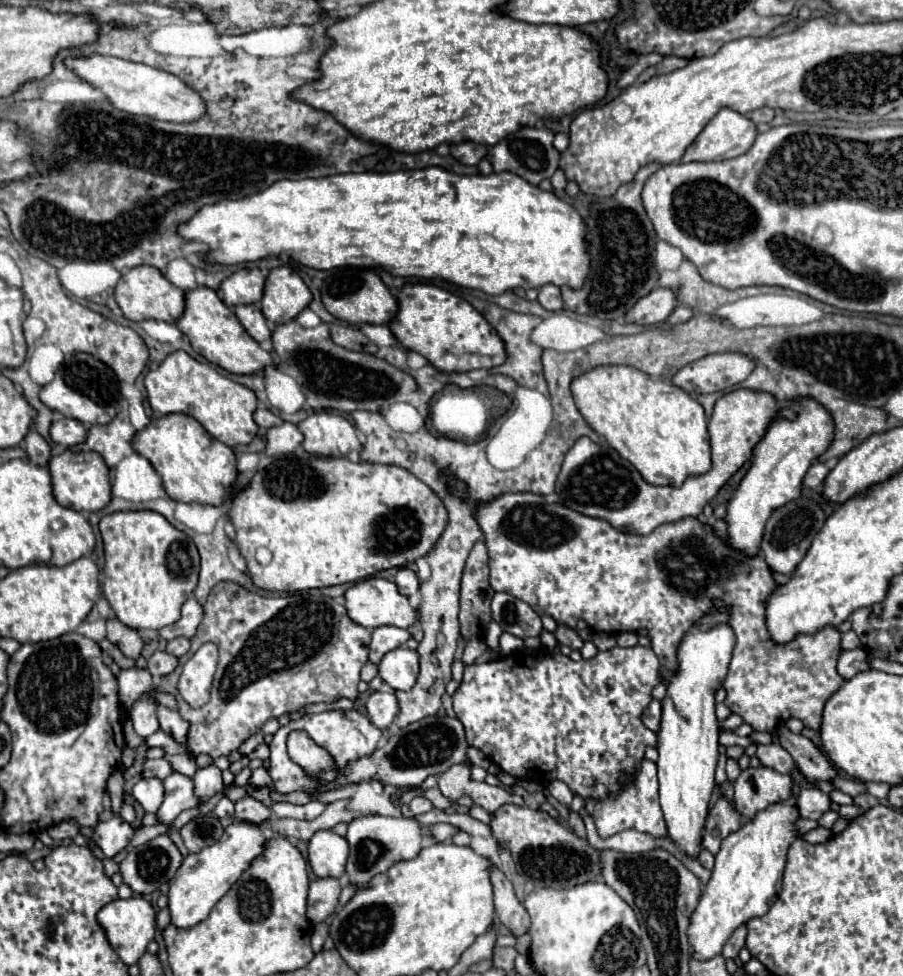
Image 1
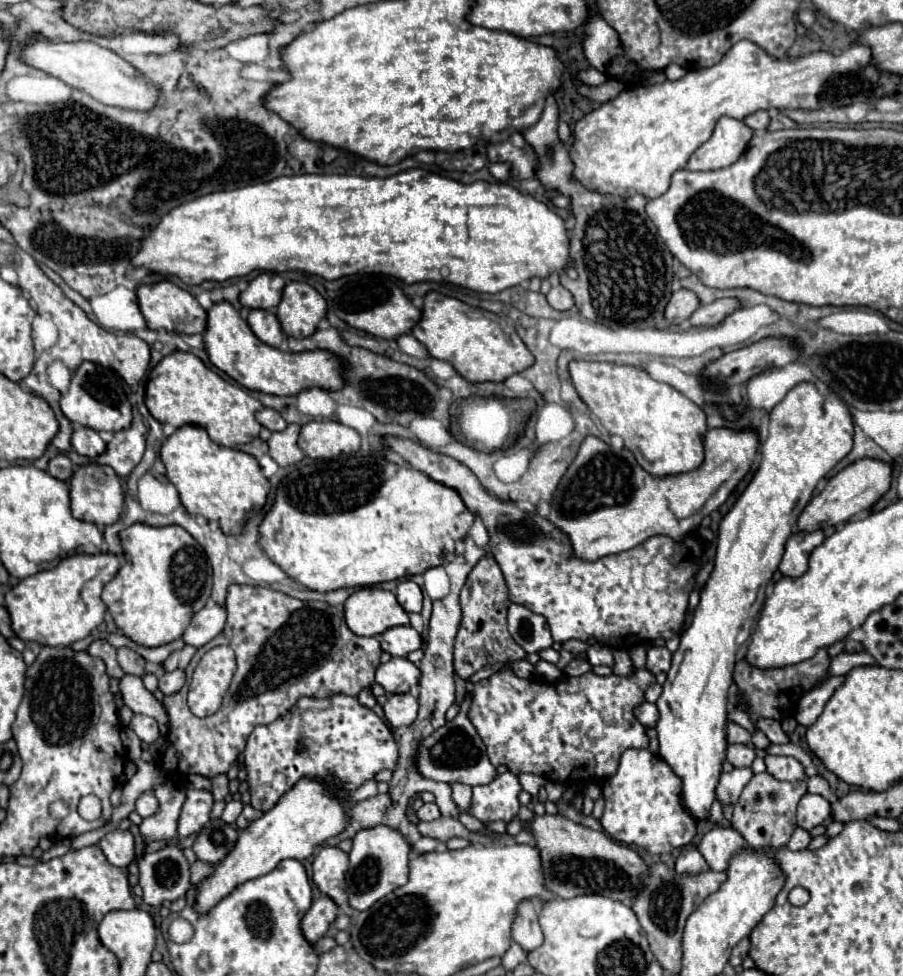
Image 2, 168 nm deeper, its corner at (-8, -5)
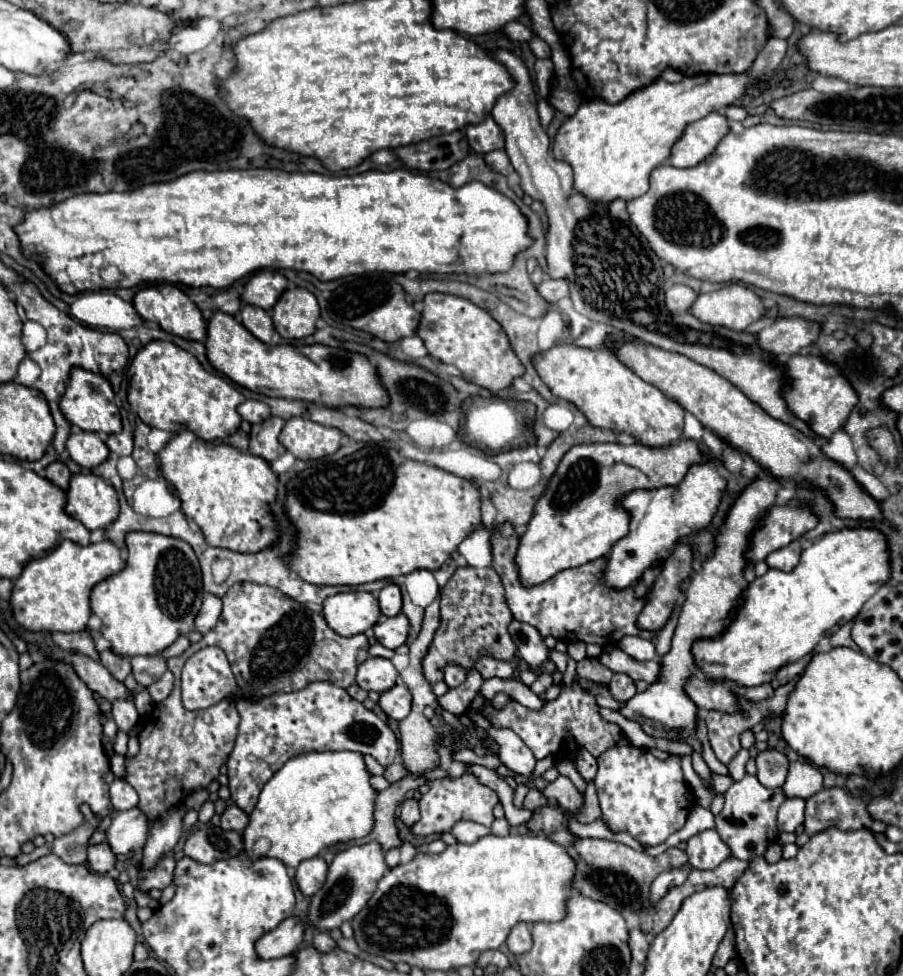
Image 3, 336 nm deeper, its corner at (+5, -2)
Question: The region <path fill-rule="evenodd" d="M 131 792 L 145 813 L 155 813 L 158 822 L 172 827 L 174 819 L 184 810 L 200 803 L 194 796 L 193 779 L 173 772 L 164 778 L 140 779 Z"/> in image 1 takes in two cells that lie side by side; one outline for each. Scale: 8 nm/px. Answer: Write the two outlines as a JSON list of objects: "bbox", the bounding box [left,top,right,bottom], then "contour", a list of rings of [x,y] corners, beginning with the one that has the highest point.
[{"bbox":[156,772,200,827],"contour":[[[173,772],[164,778],[164,799],[156,810],[156,818],[162,824],[172,827],[174,819],[184,810],[197,807],[200,803],[194,796],[193,779],[184,774]]]},{"bbox":[131,778,164,813],"contour":[[[159,778],[140,779],[131,792],[145,813],[156,813],[164,799],[164,785]]]}]

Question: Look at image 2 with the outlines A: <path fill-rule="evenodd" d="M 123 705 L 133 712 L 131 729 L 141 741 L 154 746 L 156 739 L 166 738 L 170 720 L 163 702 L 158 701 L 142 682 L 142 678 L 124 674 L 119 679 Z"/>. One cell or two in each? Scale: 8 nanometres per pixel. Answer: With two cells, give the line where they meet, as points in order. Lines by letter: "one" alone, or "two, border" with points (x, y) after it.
A: two, border (133, 714), (146, 714), (150, 716), (157, 723), (162, 737)

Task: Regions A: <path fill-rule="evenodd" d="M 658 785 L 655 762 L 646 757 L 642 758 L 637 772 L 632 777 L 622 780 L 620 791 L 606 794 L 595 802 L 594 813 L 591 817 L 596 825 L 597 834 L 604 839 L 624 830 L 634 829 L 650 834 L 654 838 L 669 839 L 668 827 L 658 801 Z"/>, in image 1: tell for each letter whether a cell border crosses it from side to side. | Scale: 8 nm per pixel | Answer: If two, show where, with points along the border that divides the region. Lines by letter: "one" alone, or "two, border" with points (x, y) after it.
A: one

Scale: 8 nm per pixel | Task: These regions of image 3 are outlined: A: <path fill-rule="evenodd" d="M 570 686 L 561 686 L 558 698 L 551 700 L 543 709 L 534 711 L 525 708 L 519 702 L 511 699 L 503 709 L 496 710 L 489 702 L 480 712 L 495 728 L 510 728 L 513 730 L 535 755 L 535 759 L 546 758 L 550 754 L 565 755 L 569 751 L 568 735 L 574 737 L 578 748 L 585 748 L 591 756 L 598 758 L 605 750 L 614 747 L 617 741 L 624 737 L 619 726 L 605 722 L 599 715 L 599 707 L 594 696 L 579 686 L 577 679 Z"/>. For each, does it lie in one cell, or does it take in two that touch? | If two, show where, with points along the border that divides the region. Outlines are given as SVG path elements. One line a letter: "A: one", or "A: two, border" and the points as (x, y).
A: one

